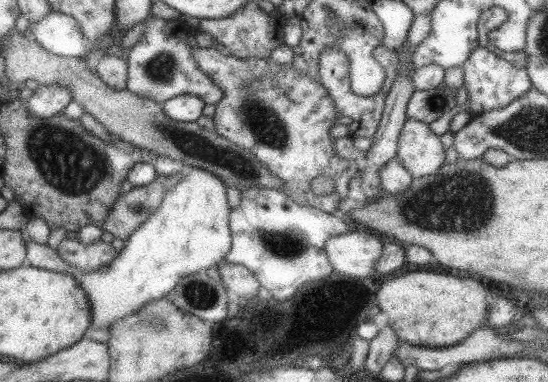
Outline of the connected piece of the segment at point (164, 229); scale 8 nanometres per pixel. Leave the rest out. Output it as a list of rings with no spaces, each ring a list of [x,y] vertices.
[[[185,168],[181,180],[165,194],[157,212],[131,232],[123,248],[107,265],[91,271],[78,270],[64,262],[48,244],[35,243],[22,231],[26,262],[33,267],[71,275],[87,298],[91,329],[99,325],[109,327],[118,319],[139,311],[146,303],[165,298],[182,277],[222,262],[231,243],[226,188],[209,171]]]

